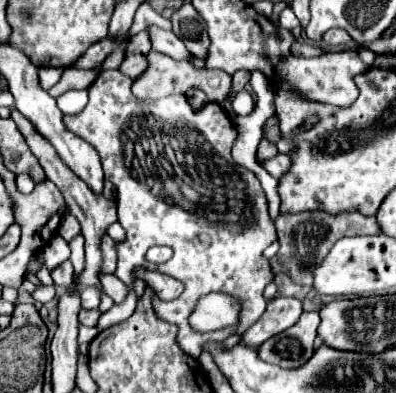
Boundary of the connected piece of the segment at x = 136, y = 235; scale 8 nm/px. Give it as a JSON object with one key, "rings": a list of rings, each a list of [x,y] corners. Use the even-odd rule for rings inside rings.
{"rings":[[[105,70],[89,88],[87,108],[79,114],[63,118],[65,128],[77,134],[79,138],[85,138],[85,142],[91,144],[101,156],[105,178],[111,180],[117,188],[119,224],[127,232],[127,240],[123,244],[117,244],[119,260],[117,260],[115,276],[127,284],[129,294],[121,304],[115,304],[111,310],[101,314],[97,328],[105,330],[107,326],[113,326],[115,322],[123,322],[133,314],[135,302],[137,302],[135,288],[133,288],[135,268],[157,270],[161,274],[167,274],[179,280],[183,284],[183,294],[171,302],[163,302],[161,298],[153,300],[155,314],[179,326],[179,334],[177,334],[179,346],[186,354],[197,359],[206,341],[223,341],[231,334],[241,336],[263,314],[267,306],[267,300],[263,298],[263,288],[273,280],[269,260],[263,258],[263,250],[277,240],[277,232],[267,210],[267,198],[261,188],[261,182],[251,170],[235,164],[231,156],[231,148],[237,138],[237,128],[231,122],[231,118],[223,112],[223,108],[219,104],[209,102],[205,104],[205,108],[195,112],[183,94],[161,98],[155,102],[141,102],[131,94],[131,84],[133,80],[123,76],[119,70]],[[155,244],[173,248],[173,258],[167,260],[165,264],[151,266],[143,256]],[[215,290],[235,294],[239,300],[243,298],[239,326],[209,332],[209,334],[191,330],[188,318],[195,302],[203,294],[209,294]]]}

